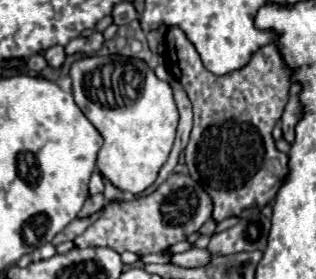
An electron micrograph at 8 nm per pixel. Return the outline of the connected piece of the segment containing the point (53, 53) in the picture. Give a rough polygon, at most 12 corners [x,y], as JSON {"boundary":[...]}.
{"boundary":[[50,47],[44,59],[50,67],[58,69],[66,55],[62,47]]}

